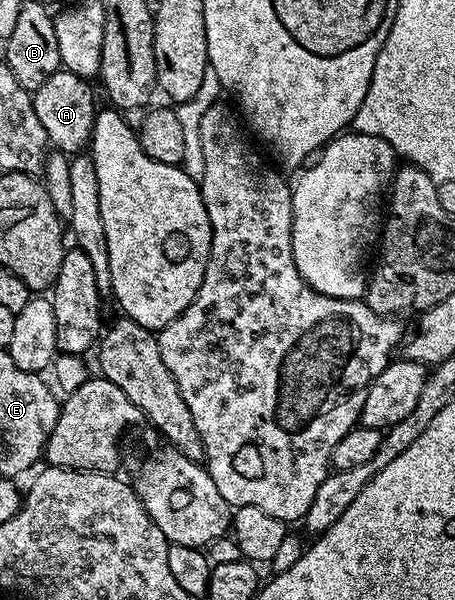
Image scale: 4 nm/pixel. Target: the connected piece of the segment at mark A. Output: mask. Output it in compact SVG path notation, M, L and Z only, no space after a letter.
M67 70L55 72L38 90L32 93L34 114L46 130L49 145L55 151L65 154L76 154L89 147L92 138L92 127L96 121L98 103L87 79Z

